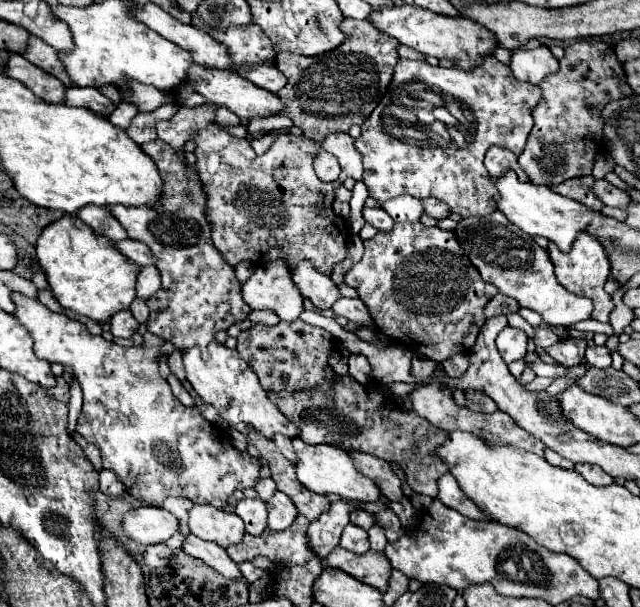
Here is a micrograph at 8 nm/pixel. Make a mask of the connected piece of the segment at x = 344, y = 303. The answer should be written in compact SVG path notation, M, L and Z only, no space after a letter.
M340 298L340 300L336 300L332 310L334 310L334 314L350 318L358 324L370 322L370 312L368 312L366 304L360 298Z

